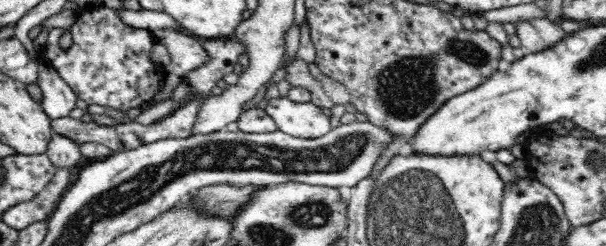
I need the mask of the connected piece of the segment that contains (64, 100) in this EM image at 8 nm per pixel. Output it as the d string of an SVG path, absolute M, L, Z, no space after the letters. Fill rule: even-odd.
M40 61L38 85L43 91L41 107L52 120L65 118L77 106L77 95L46 61Z

